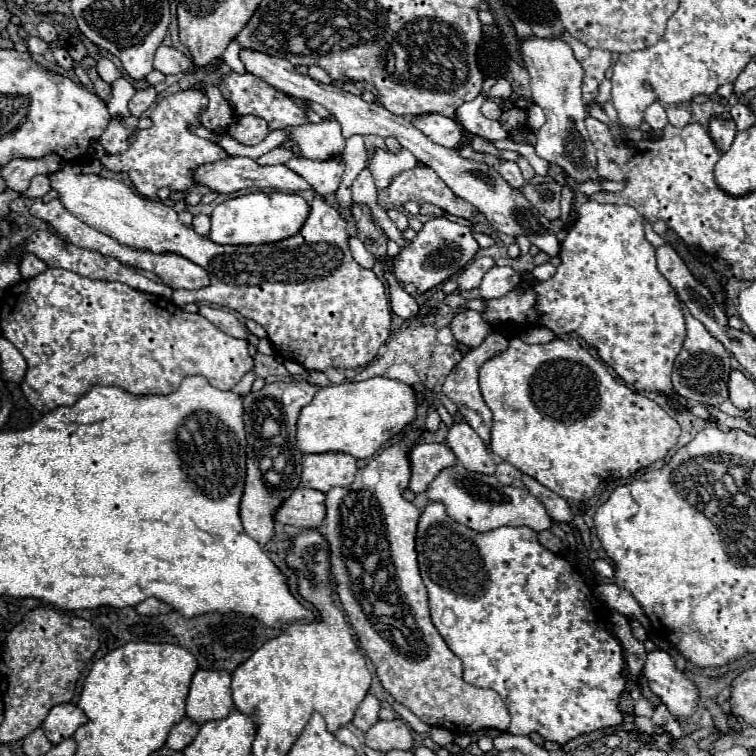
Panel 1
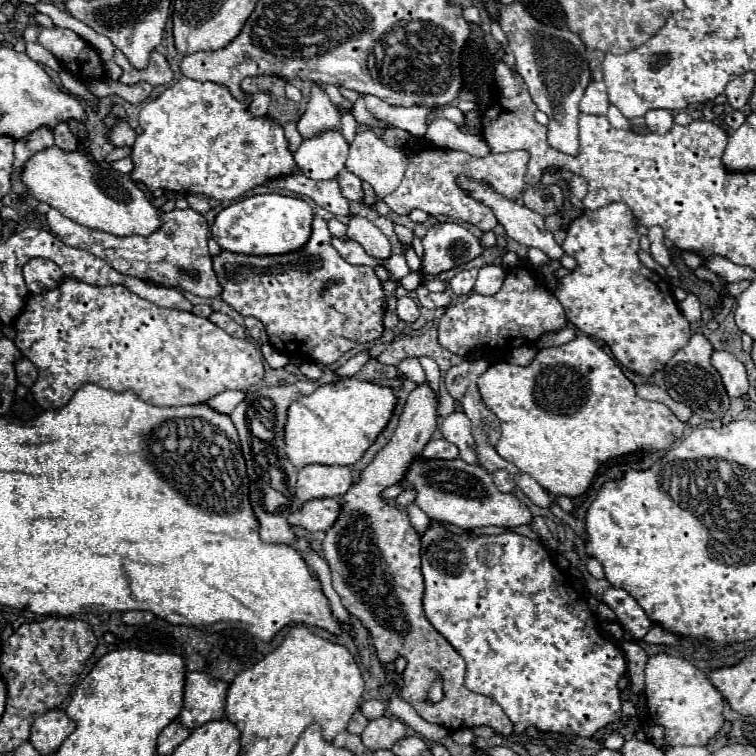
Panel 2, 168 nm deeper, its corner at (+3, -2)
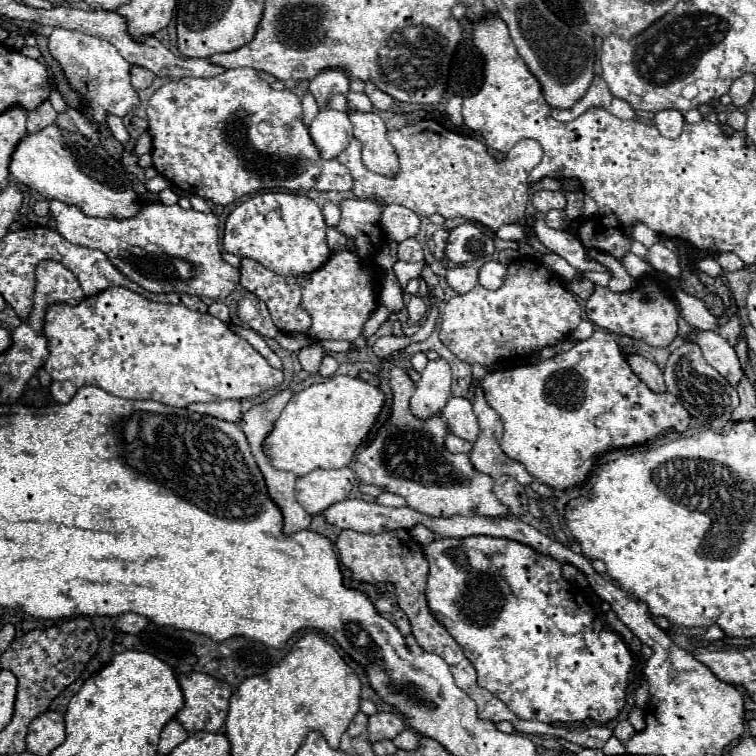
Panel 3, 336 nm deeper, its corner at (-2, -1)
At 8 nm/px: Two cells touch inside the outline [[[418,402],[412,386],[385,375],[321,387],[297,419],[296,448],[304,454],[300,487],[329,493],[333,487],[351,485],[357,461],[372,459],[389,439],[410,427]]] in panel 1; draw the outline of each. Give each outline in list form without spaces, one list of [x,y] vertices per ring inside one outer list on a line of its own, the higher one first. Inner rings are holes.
[[[385,375],[321,387],[313,400],[301,408],[296,448],[303,454],[342,452],[356,460],[372,459],[389,439],[410,427],[417,415],[418,402],[412,386]]]
[[[342,452],[304,454],[300,487],[329,493],[333,487],[349,486],[355,479],[357,461]]]

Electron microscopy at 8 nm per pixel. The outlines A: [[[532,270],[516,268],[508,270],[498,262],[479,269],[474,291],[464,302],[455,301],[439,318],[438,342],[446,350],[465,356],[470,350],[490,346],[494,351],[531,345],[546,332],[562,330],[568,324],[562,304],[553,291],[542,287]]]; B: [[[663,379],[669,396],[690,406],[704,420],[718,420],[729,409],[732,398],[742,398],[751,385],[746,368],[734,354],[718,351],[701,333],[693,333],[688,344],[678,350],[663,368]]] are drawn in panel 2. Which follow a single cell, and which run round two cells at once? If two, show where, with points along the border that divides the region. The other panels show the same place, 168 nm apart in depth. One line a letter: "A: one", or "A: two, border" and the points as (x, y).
A: two, border (508, 270), (500, 289), (496, 293), (482, 295), (474, 291)
B: two, border (715, 351), (711, 354), (711, 365), (719, 374), (725, 391), (731, 398)

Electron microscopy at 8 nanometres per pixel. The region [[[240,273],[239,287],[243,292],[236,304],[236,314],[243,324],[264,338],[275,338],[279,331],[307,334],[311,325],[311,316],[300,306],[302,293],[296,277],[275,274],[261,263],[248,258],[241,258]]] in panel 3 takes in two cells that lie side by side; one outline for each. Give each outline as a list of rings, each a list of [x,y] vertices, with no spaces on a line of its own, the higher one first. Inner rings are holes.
[[[241,258],[240,273],[239,287],[243,291],[248,290],[265,302],[269,314],[273,318],[273,323],[279,331],[283,331],[283,333],[297,331],[307,334],[308,327],[311,325],[311,316],[300,306],[302,293],[296,282],[296,277],[275,274],[275,272],[263,267],[261,263],[248,258]]]
[[[248,290],[243,291],[240,298],[236,304],[236,314],[243,324],[264,338],[275,338],[279,329],[273,323],[265,302]]]

